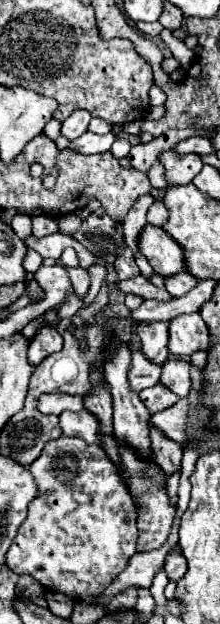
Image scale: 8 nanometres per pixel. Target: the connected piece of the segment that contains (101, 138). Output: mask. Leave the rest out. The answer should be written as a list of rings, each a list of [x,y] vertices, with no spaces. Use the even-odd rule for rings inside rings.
[[[83,133],[81,137],[77,137],[75,141],[71,141],[71,149],[73,151],[79,151],[83,155],[93,155],[93,153],[105,153],[111,149],[115,141],[115,135],[113,133],[107,133],[107,135],[97,135],[97,133]]]

